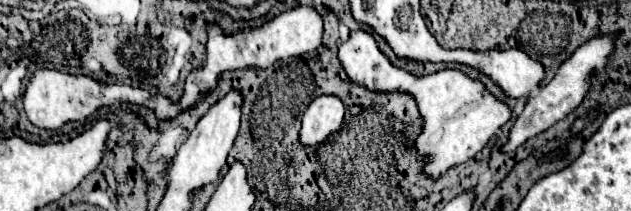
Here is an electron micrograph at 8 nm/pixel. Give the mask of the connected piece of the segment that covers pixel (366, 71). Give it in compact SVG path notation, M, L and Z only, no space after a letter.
M358 29L350 33L348 41L344 41L338 49L340 63L346 69L346 75L368 89L374 91L406 91L414 95L420 115L424 115L422 135L416 139L418 151L428 157L424 171L434 179L440 177L448 167L464 163L472 159L488 141L500 131L500 127L512 117L512 111L506 103L498 101L482 81L468 77L458 69L442 69L430 75L414 75L406 69L396 67L390 59L380 51L378 41L366 29Z

